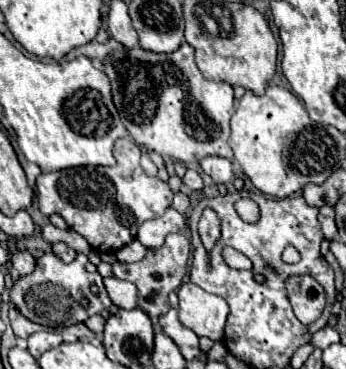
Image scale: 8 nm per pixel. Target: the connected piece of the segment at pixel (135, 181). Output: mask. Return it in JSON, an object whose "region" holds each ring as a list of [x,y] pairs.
{"region":[[[128,137],[118,139],[114,143],[114,157],[118,161],[114,167],[72,167],[54,173],[42,173],[36,179],[40,211],[44,215],[52,215],[52,213],[60,215],[68,223],[68,227],[78,231],[82,237],[86,237],[86,241],[98,253],[116,253],[118,249],[122,249],[124,245],[136,239],[136,231],[144,221],[160,217],[172,205],[172,191],[168,183],[162,181],[160,177],[148,175],[140,167],[140,149],[132,139]]]}

